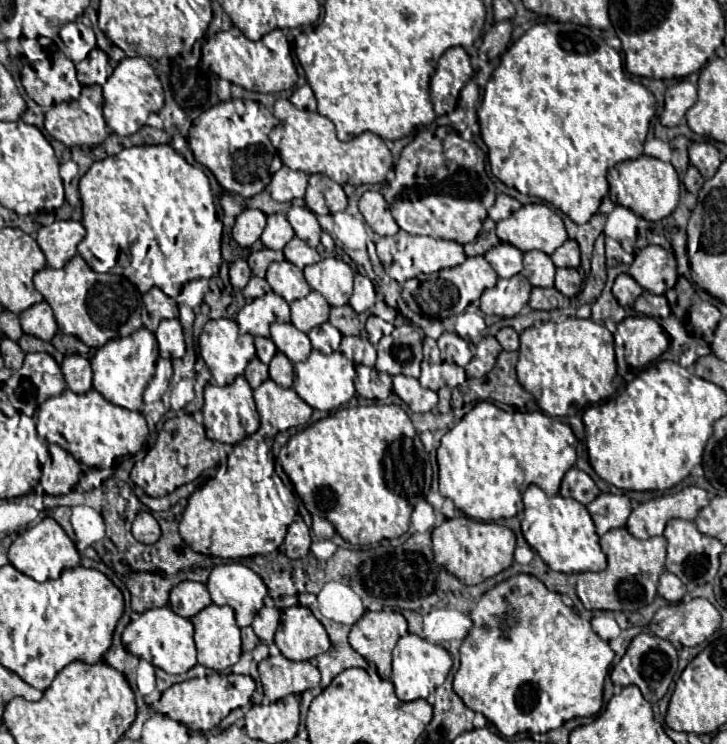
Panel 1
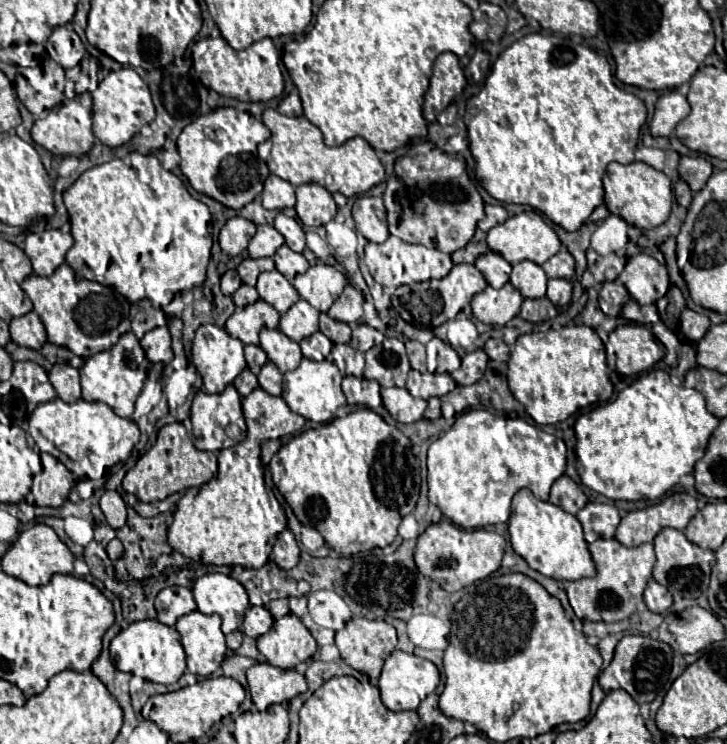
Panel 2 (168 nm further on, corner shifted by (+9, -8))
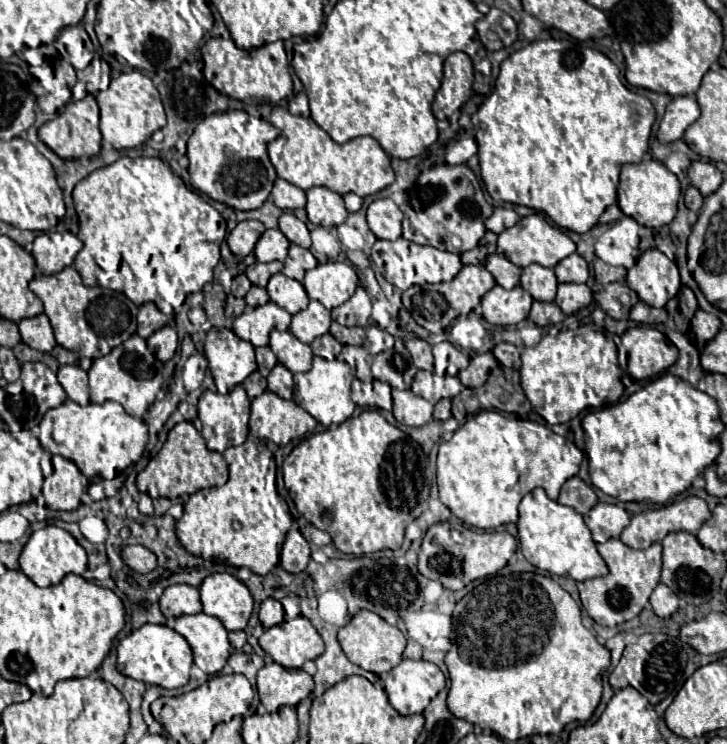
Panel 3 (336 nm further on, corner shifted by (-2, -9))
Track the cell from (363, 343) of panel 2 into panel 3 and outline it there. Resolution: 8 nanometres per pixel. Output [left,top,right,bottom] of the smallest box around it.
[366,325,395,355]

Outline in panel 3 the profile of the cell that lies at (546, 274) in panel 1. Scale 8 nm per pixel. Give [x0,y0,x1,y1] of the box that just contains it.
[520,265,556,301]

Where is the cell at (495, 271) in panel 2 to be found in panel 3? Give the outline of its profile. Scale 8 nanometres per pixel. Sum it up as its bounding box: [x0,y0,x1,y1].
[484,253,522,289]

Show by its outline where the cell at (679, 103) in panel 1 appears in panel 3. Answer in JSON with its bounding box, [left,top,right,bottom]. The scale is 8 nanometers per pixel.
[658,95,700,143]

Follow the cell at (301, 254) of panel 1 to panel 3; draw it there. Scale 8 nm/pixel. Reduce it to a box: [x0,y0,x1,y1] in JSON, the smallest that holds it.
[282,245,318,281]

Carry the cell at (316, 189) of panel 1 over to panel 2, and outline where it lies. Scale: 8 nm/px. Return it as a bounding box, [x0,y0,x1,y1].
[295,184,337,226]

